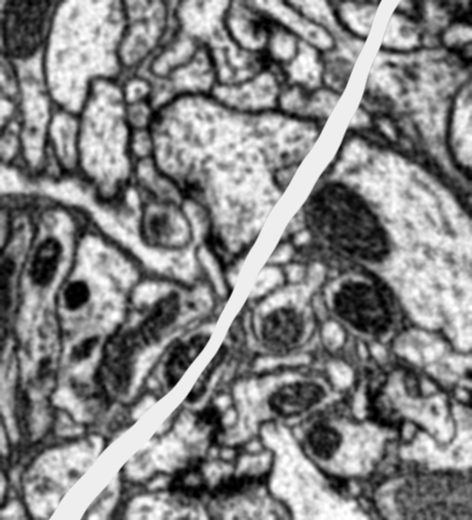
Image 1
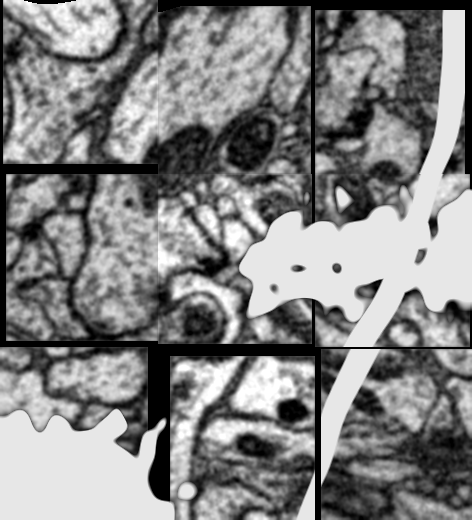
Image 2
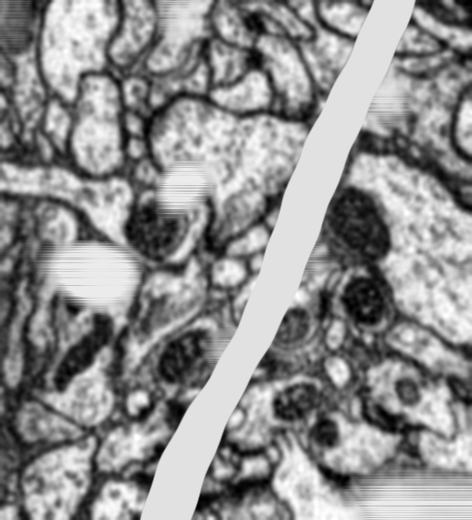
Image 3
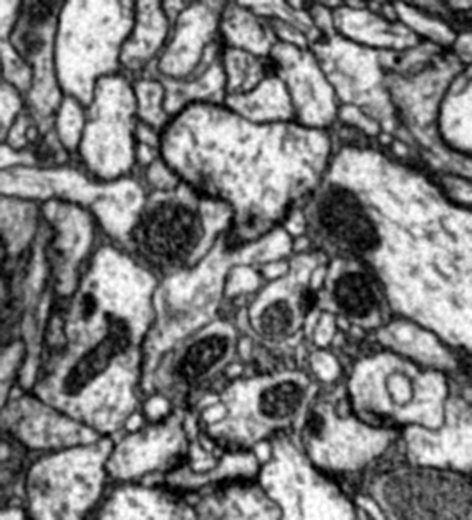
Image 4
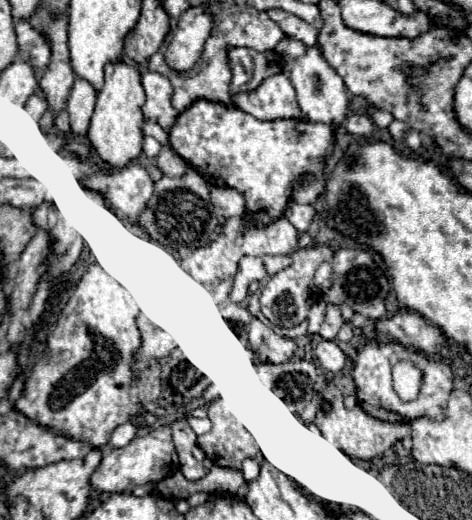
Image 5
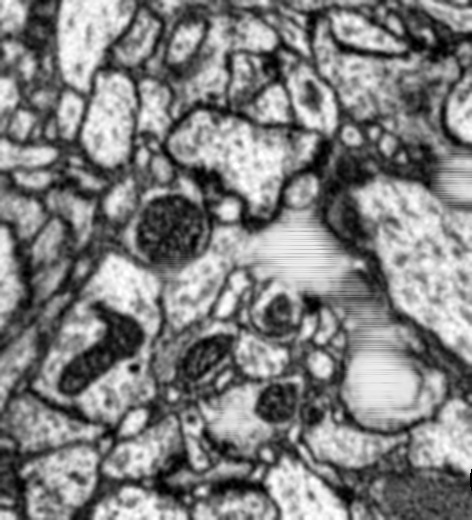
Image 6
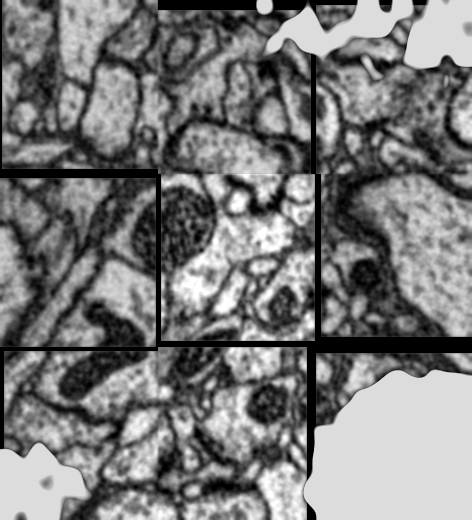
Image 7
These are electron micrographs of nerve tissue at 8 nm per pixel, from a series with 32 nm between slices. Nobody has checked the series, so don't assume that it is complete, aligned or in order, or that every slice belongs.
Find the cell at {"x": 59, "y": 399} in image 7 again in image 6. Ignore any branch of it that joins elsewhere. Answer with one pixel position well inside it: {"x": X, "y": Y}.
{"x": 99, "y": 365}

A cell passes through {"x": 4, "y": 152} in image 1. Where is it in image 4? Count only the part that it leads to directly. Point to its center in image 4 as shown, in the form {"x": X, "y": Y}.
{"x": 17, "y": 138}

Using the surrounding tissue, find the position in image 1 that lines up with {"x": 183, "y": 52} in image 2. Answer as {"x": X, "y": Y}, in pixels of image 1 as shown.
{"x": 469, "y": 240}

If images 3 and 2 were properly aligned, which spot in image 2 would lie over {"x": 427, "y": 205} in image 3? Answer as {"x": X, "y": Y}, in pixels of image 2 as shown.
{"x": 158, "y": 91}

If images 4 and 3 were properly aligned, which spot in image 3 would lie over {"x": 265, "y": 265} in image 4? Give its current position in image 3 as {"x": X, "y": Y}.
{"x": 247, "y": 258}

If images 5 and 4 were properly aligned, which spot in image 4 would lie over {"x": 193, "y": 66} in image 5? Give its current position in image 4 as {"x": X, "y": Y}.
{"x": 190, "y": 69}

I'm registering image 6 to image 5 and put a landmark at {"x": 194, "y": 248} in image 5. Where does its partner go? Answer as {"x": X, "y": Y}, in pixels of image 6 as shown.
{"x": 179, "y": 265}

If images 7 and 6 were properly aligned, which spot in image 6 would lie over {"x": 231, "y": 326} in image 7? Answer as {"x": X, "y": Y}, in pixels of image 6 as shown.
{"x": 228, "y": 332}

